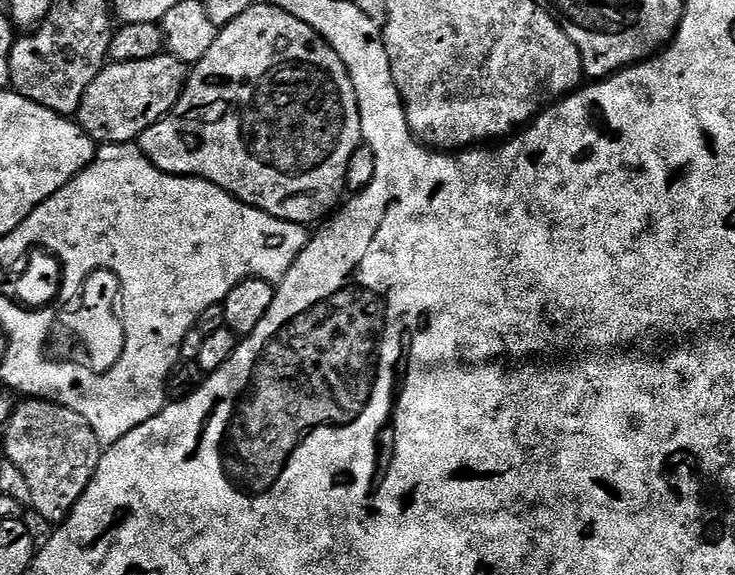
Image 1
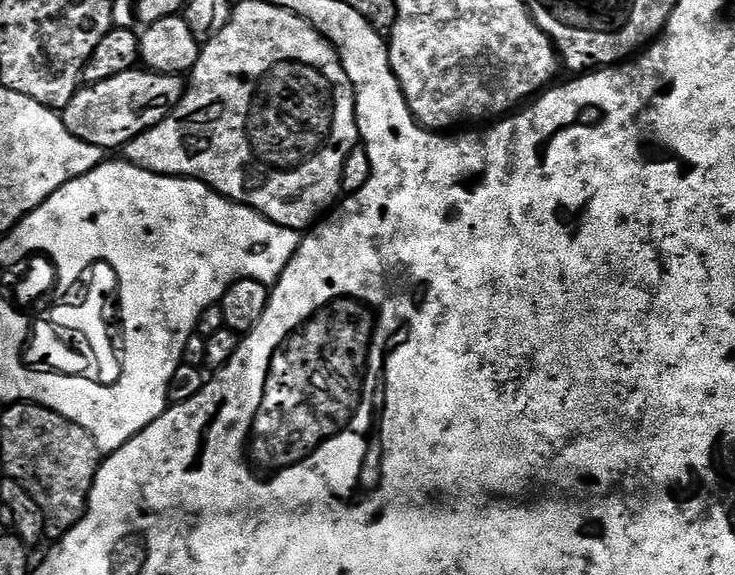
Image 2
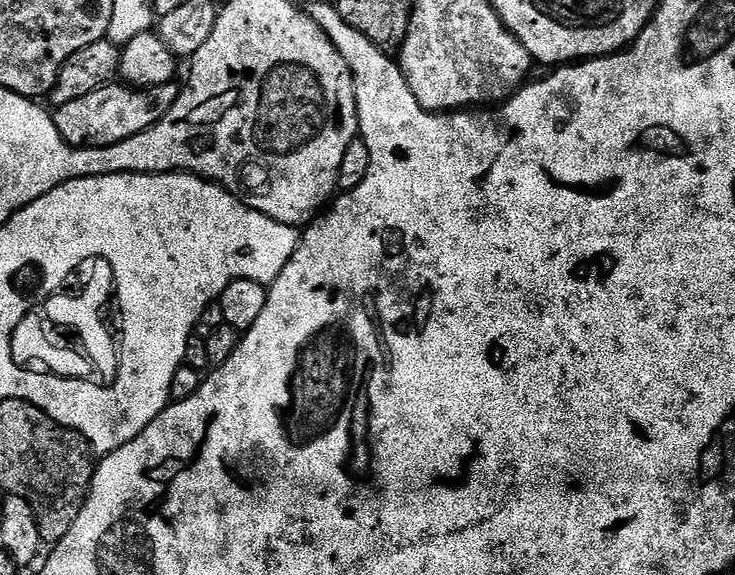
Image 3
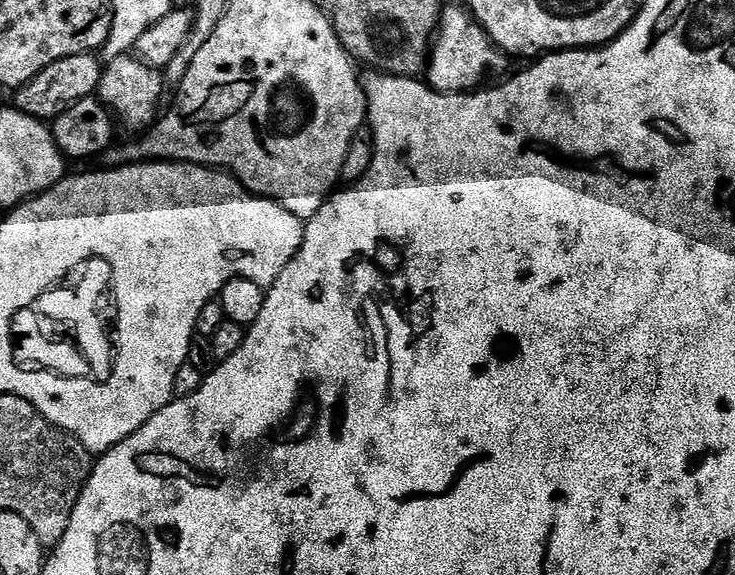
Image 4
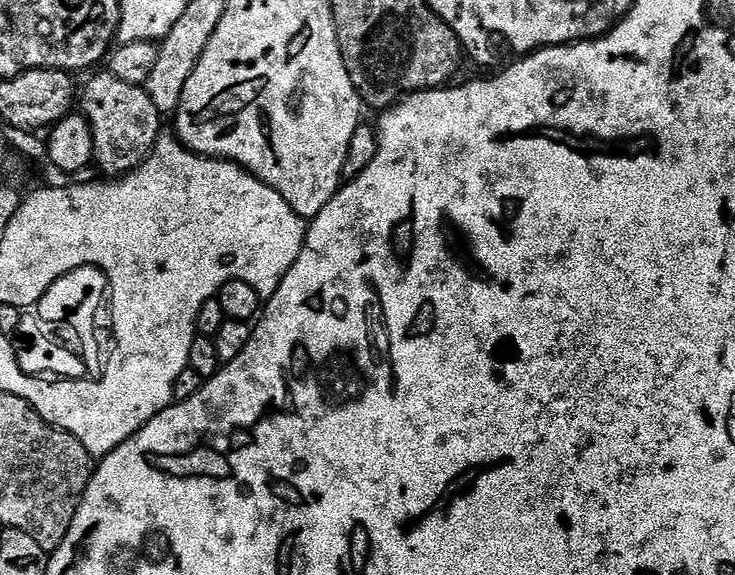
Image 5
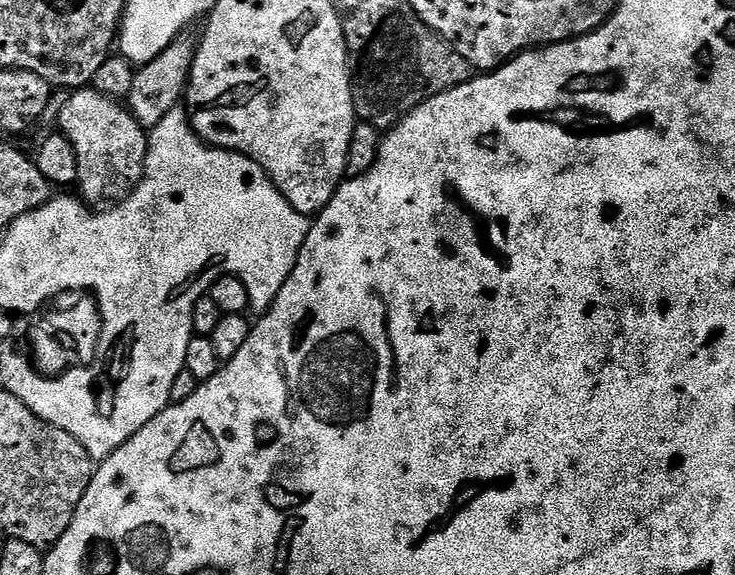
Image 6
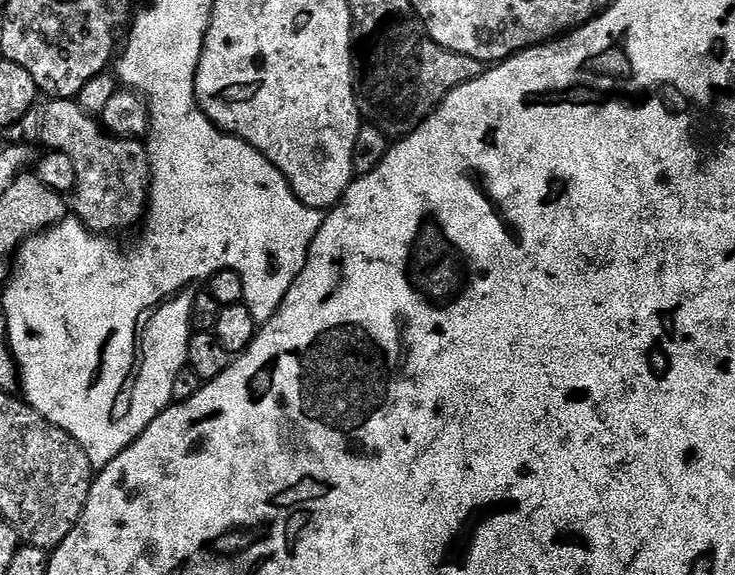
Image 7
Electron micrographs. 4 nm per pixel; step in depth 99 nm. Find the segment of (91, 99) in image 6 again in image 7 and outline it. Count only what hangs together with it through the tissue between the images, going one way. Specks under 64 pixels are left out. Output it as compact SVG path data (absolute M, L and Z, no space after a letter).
M53 99L52 104L44 112L44 121L40 124L40 140L45 149L70 154L70 162L74 162L76 186L74 197L74 216L88 227L89 232L97 234L116 234L112 232L128 232L143 221L148 211L148 194L152 162L148 158L148 148L139 140L119 140L107 131L93 113L80 108L75 99Z

